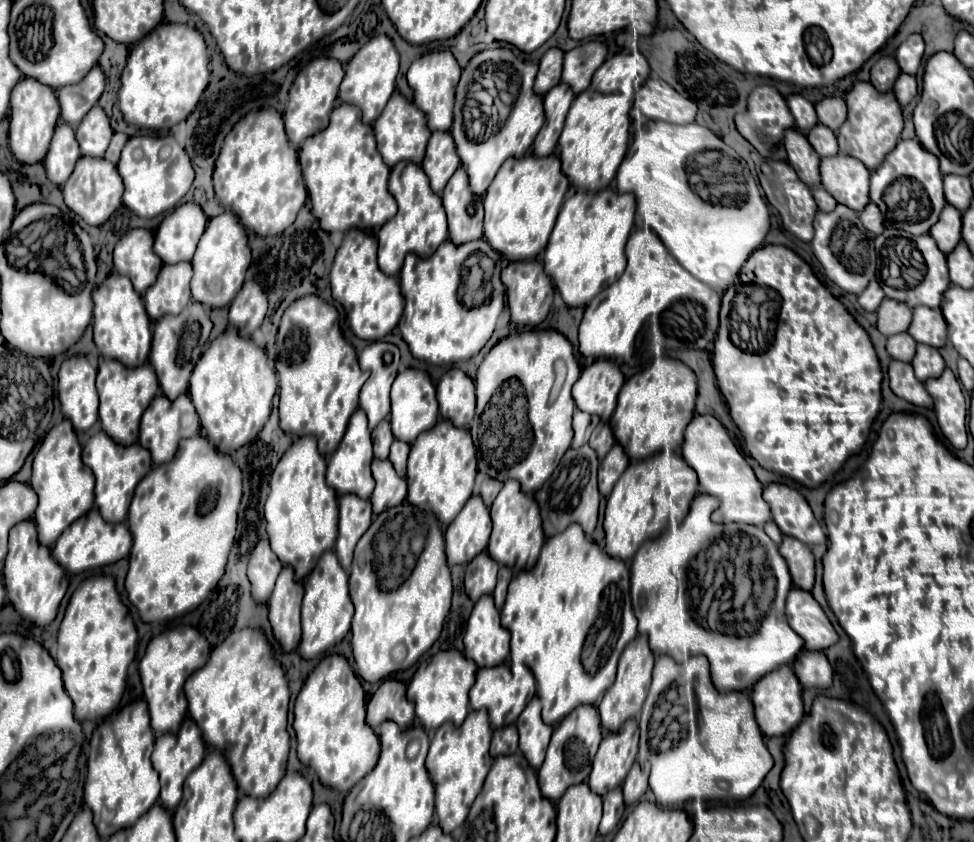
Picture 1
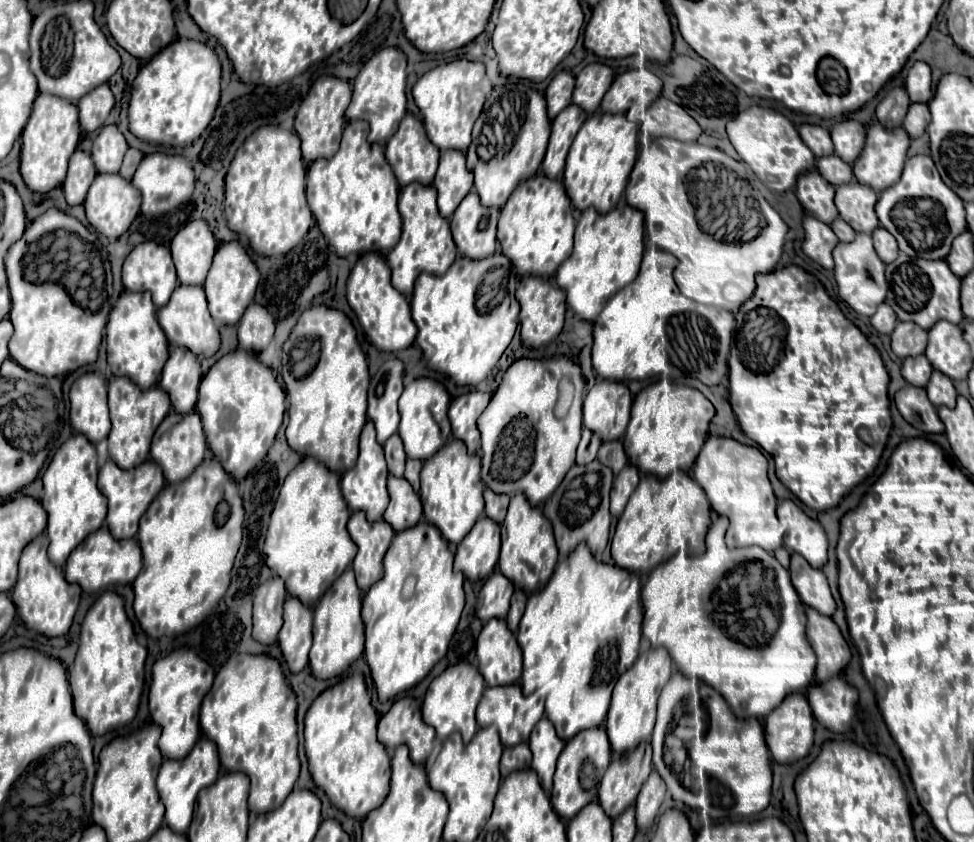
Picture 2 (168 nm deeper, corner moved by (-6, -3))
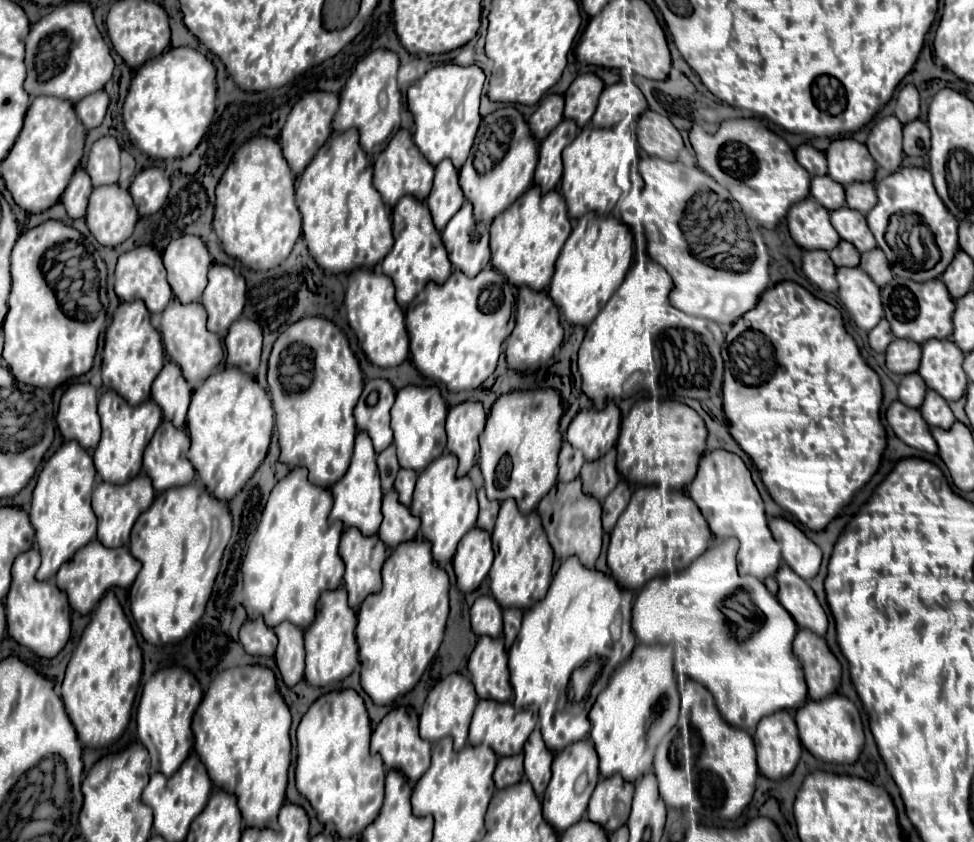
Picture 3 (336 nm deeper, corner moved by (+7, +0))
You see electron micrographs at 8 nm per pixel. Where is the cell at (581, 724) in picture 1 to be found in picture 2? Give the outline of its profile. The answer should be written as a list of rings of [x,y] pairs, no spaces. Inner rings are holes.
[[[602,727],[580,731],[574,739],[566,743],[562,755],[558,757],[558,767],[554,773],[554,787],[552,787],[552,807],[560,819],[570,821],[574,815],[578,815],[578,811],[582,811],[582,807],[586,807],[586,803],[592,803],[596,799],[600,779],[606,767],[610,765],[610,759],[612,759],[612,749],[610,741],[606,739],[606,731]],[[586,769],[590,769],[590,773],[584,779]]]

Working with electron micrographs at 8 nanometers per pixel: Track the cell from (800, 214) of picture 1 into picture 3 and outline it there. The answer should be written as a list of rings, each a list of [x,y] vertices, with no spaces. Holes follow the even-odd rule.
[[[803,250],[803,272],[823,290],[837,292],[835,264],[825,250]]]

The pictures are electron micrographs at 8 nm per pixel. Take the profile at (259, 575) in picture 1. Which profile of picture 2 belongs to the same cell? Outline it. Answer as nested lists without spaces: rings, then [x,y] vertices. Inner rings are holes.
[[[270,577],[258,587],[254,595],[254,631],[252,637],[262,645],[274,645],[282,627],[282,605],[286,601],[286,587],[282,579]]]

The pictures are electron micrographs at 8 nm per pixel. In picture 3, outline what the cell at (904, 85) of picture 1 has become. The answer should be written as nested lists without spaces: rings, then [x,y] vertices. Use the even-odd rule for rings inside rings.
[[[921,120],[903,124],[903,150],[911,156],[925,156],[929,150],[929,128]]]

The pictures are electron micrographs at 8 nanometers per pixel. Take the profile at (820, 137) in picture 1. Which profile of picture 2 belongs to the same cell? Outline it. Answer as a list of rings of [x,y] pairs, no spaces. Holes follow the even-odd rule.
[[[830,155],[830,157],[820,157],[816,161],[816,169],[818,173],[834,187],[838,185],[846,185],[854,179],[854,173],[852,173],[852,167],[846,165],[838,155]]]

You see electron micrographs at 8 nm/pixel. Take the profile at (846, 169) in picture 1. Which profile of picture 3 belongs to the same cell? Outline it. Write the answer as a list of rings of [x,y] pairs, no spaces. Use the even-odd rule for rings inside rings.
[[[841,206],[837,210],[831,210],[829,216],[831,216],[831,224],[839,232],[839,236],[843,240],[853,242],[859,252],[867,252],[867,250],[873,250],[877,246],[871,230],[867,226],[865,214],[853,210],[849,206]]]

